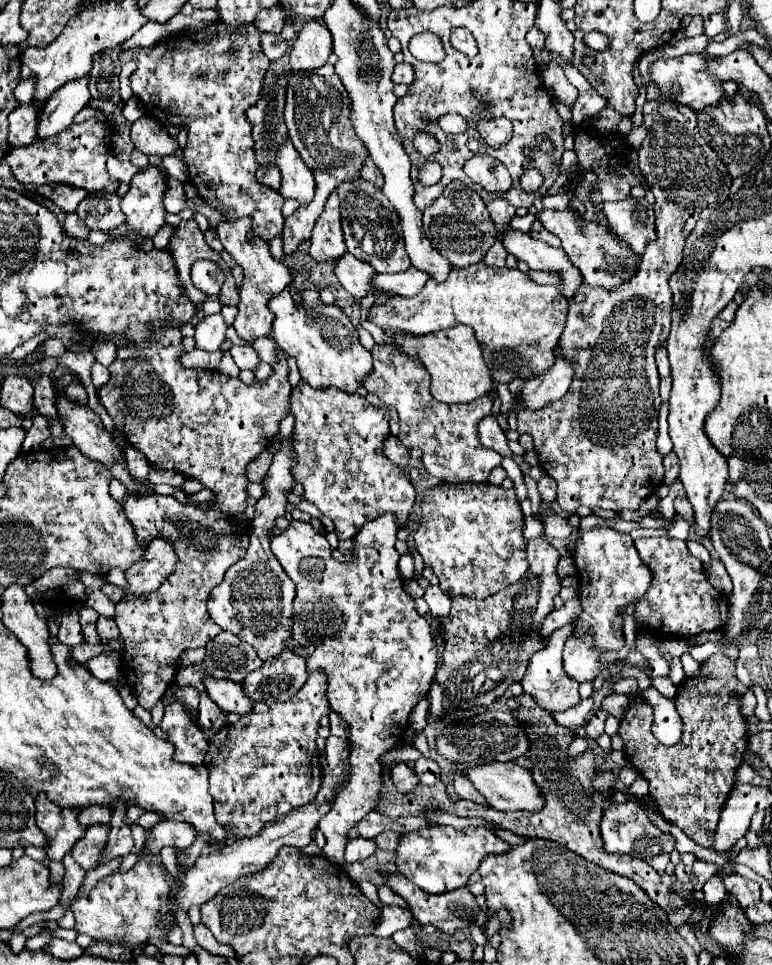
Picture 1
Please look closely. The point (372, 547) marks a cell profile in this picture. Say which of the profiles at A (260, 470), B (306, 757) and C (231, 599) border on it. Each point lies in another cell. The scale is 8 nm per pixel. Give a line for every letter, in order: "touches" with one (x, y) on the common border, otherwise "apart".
A: apart
B: touches (326, 687)
C: touches (294, 588)

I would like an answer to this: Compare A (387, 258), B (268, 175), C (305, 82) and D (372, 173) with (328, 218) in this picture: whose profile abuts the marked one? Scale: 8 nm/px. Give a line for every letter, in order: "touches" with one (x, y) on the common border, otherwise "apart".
A: touches (340, 221)
B: apart
C: touches (320, 213)
D: apart

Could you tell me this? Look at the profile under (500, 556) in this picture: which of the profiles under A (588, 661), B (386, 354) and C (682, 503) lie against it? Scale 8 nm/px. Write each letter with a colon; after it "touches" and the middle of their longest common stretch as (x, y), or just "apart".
A: apart
B: touches (463, 482)
C: apart

